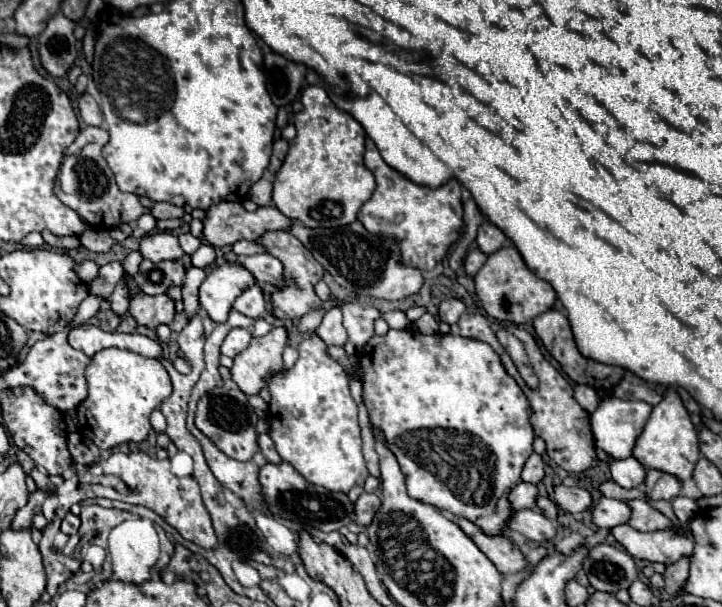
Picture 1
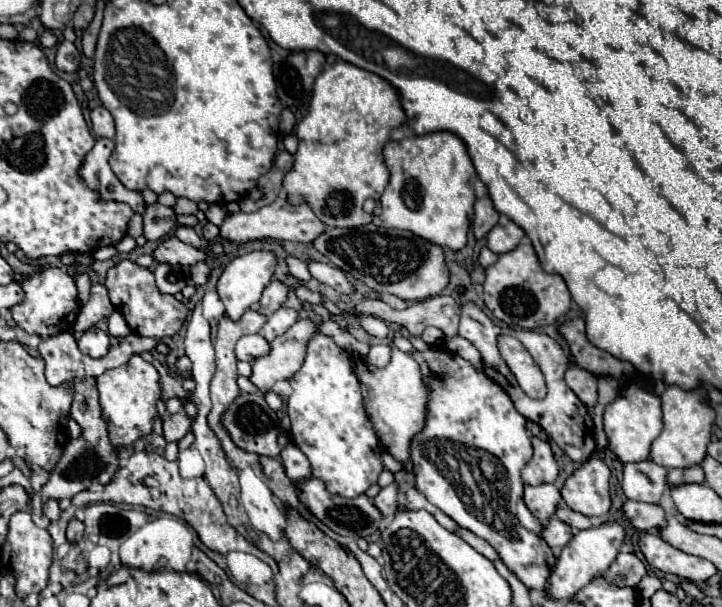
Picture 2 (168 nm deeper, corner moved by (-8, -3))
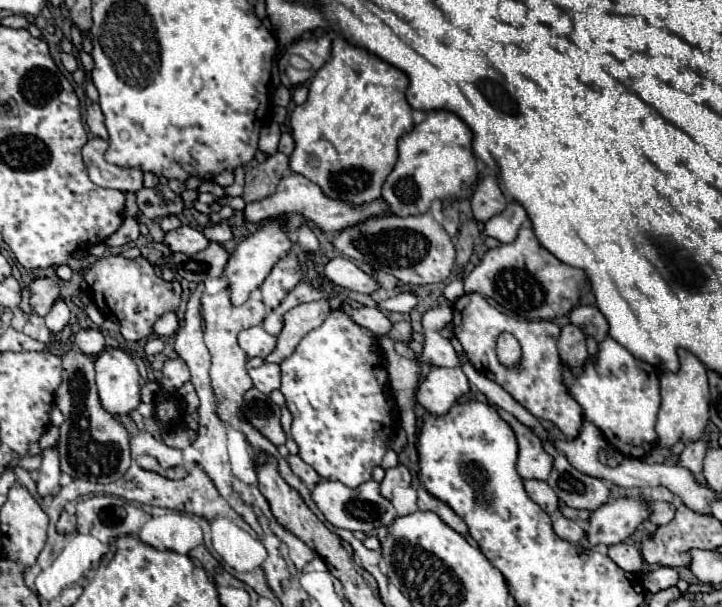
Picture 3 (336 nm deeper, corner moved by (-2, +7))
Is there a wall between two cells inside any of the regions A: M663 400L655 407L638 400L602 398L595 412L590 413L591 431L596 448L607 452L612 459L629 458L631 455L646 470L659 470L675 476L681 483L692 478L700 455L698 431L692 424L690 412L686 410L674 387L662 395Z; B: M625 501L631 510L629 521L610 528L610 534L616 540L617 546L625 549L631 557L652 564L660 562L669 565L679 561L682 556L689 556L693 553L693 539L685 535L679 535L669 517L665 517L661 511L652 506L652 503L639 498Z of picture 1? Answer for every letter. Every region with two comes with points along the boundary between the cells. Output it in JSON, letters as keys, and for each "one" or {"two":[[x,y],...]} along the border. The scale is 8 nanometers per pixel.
{"A":{"two":[[652,407],[646,422],[632,446],[632,454]]},"B":{"two":[[628,522],[632,527],[641,531],[673,528]]}}

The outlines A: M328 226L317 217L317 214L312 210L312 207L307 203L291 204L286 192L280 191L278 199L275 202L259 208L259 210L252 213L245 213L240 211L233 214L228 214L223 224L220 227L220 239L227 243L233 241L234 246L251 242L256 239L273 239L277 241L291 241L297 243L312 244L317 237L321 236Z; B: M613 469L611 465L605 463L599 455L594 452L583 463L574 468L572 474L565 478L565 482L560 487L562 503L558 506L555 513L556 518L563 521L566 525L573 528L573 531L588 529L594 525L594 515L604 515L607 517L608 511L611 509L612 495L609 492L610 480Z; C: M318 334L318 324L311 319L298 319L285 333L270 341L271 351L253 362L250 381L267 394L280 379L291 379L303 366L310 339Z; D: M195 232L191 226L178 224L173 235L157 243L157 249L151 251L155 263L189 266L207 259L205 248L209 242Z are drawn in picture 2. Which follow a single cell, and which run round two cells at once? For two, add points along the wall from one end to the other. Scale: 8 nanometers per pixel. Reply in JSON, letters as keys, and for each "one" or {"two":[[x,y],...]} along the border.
{"A":"one","B":{"two":[[562,504],[568,505],[592,519]]},"C":"one","D":{"two":[[172,235],[192,246],[204,248]]}}

